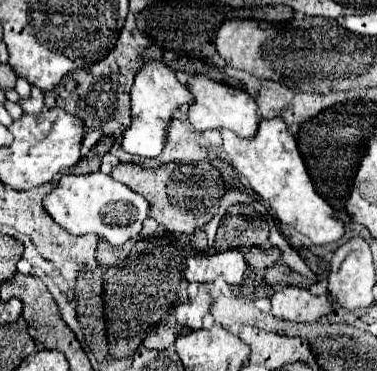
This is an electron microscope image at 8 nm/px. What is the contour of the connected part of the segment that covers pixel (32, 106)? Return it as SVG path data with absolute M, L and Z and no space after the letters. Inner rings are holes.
M31 88L31 98L29 100L21 100L21 108L25 114L37 116L43 110L43 92L39 92L39 88Z

